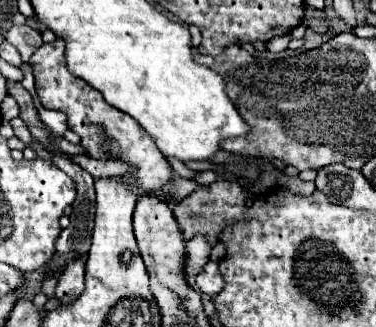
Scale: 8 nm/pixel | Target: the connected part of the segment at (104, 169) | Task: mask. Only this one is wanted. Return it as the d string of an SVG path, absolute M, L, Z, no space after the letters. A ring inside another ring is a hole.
M85 154L73 156L72 161L79 164L94 178L123 176L130 170L130 166L127 163L116 159L97 160ZM73 156L75 156L75 158L73 158Z

